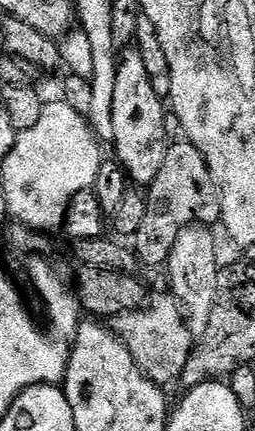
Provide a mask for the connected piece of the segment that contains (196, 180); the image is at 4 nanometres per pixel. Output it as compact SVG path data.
M172 140L167 146L165 163L161 163L157 179L145 193L147 210L144 225L133 234L133 247L144 266L166 266L177 237L190 225L198 223L211 227L214 221L216 224L223 220L219 184L213 179L207 161L191 141L178 140Z

